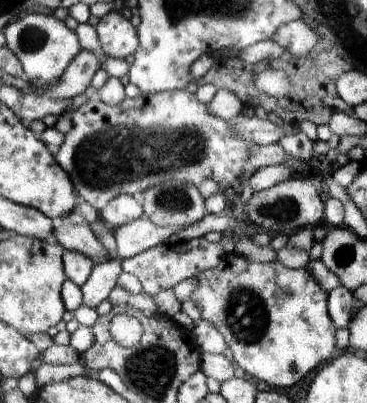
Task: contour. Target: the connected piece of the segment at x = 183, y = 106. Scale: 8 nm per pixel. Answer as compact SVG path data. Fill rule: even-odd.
M185 89L146 94L137 99L126 98L115 107L102 103L97 97L78 102L77 107L69 114L73 129L64 136L63 145L53 152L53 159L67 173L79 200L87 202L97 213L119 195L138 197L141 191L161 183L189 183L199 188L201 181L213 179L220 189L234 197L250 173L245 172L245 163L249 157L247 149L252 143L243 139L239 141L229 125L231 120L224 121L215 117L213 113L209 113L207 106Z

